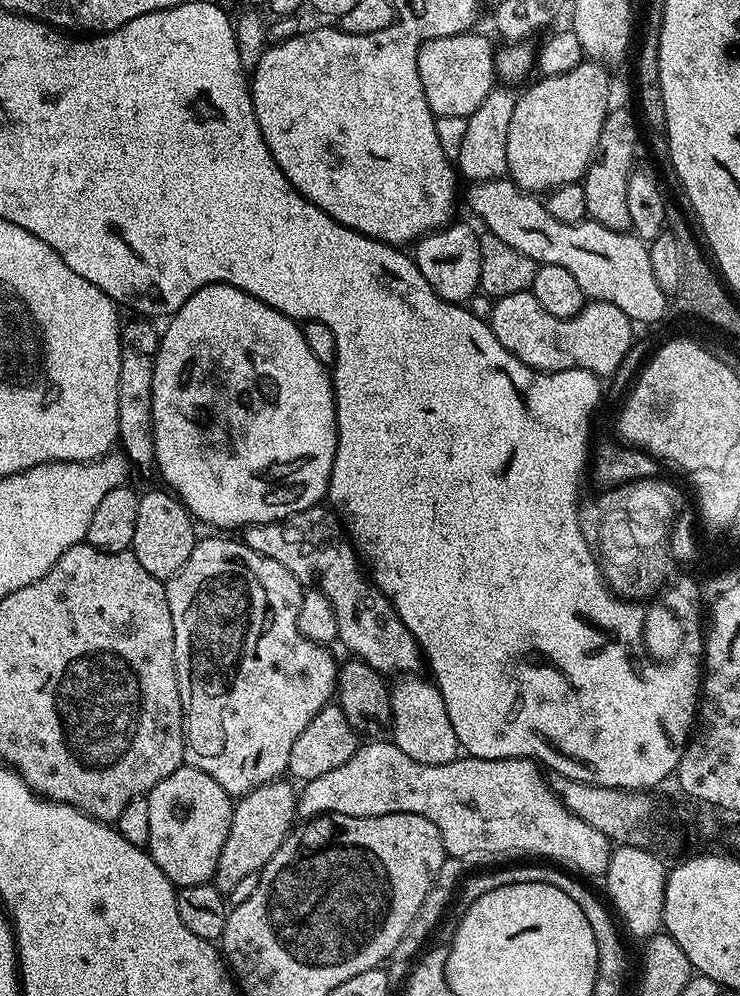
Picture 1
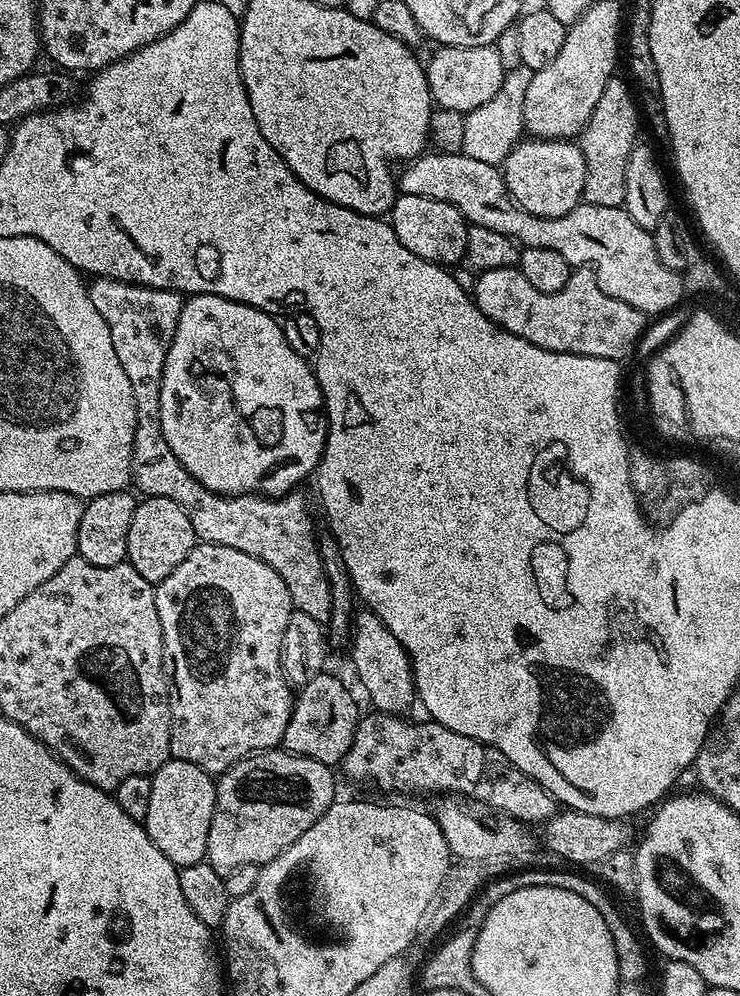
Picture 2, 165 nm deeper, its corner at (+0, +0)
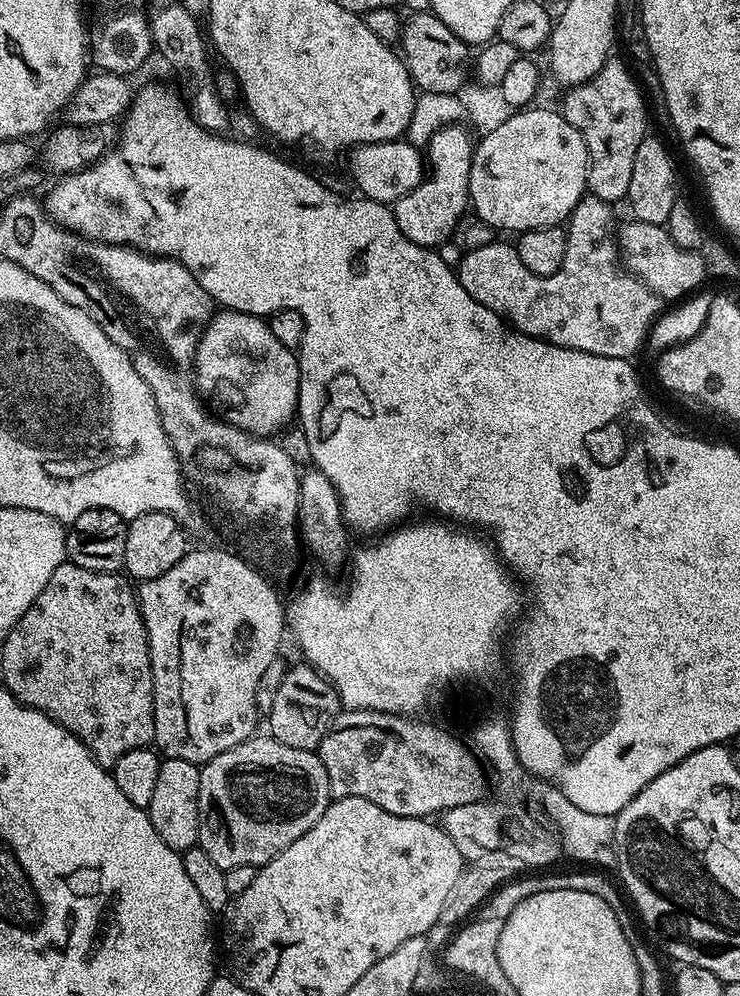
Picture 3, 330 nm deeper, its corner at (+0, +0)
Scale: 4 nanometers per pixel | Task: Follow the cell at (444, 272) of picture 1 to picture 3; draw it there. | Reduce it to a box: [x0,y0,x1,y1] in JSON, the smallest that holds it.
[395,123,474,249]

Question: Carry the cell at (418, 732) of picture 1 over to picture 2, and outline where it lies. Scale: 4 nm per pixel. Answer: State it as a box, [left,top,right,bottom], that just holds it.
[350,611,418,713]

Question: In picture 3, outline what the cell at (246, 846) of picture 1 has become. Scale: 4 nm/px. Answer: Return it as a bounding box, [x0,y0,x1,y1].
[198,734,333,869]

